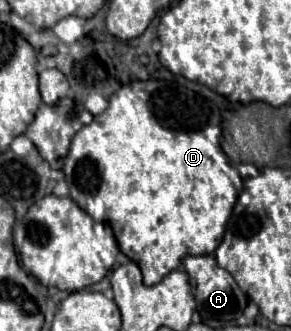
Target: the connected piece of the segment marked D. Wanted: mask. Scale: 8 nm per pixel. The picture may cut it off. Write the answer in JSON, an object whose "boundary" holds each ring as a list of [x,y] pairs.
{"boundary":[[[155,80],[121,86],[109,98],[109,108],[73,136],[63,174],[69,196],[79,208],[91,214],[93,220],[107,222],[113,228],[121,252],[141,268],[145,286],[161,282],[189,254],[213,254],[243,190],[243,178],[221,150],[219,108],[179,82],[175,82],[175,90],[167,90]]]}

